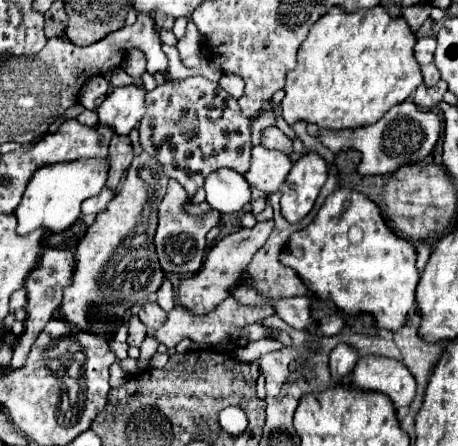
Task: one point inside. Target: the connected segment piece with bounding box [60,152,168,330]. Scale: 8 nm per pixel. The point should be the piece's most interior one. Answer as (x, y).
(116, 265)

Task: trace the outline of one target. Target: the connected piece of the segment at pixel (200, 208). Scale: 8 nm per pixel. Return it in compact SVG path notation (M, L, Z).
M186 202L182 208L184 208L184 212L186 212L188 216L196 216L196 218L204 218L204 216L210 212L208 202L202 202L202 204L192 204L192 202Z

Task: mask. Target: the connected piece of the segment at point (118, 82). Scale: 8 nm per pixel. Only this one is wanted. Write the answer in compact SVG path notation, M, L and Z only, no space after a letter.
M118 67L112 72L111 84L114 88L118 86L126 86L128 84L136 84L137 86L140 86L143 84L143 81L141 78L133 78L128 76L124 70Z

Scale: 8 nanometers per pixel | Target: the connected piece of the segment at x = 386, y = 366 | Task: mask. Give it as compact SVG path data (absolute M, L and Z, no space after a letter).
M368 354L356 364L352 384L362 390L388 394L396 408L410 404L416 394L416 380L412 372L400 360L376 354Z

